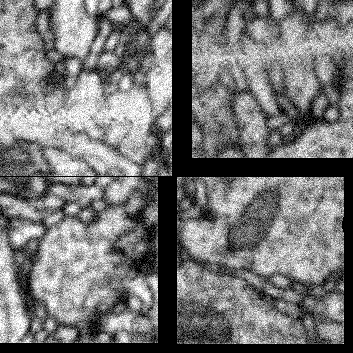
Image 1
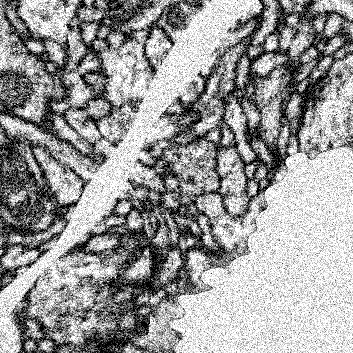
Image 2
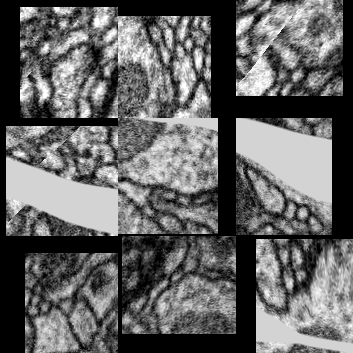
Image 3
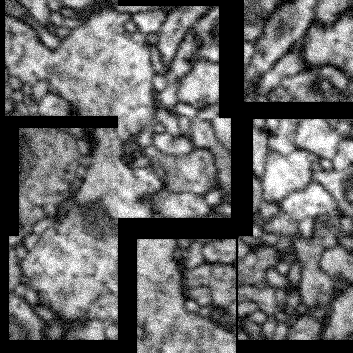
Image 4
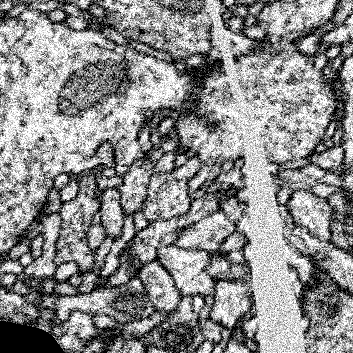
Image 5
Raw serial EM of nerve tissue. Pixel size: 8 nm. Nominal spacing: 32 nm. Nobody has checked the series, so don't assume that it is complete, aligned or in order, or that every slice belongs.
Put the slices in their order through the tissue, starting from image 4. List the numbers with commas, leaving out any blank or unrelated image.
4, 5, 1, 2, 3

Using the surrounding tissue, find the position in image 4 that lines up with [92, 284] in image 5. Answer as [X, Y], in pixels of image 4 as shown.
[287, 252]

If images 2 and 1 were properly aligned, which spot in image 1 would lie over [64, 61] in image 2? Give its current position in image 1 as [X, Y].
[77, 72]

